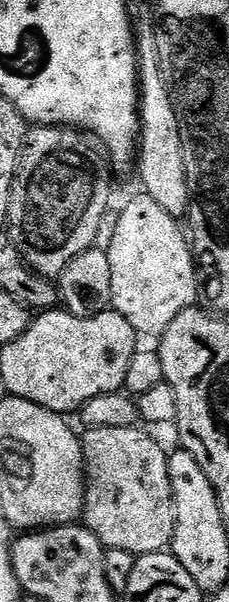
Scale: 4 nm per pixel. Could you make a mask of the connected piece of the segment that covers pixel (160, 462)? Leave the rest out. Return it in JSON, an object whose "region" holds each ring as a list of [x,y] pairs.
{"region":[[[99,427],[98,429],[86,428],[81,437],[81,450],[85,456],[85,512],[83,524],[101,540],[106,549],[118,549],[119,551],[131,551],[135,555],[142,553],[159,553],[170,548],[175,527],[175,507],[171,495],[171,479],[167,475],[169,459],[166,450],[161,450],[161,445],[153,437],[144,433],[141,427]]]}

